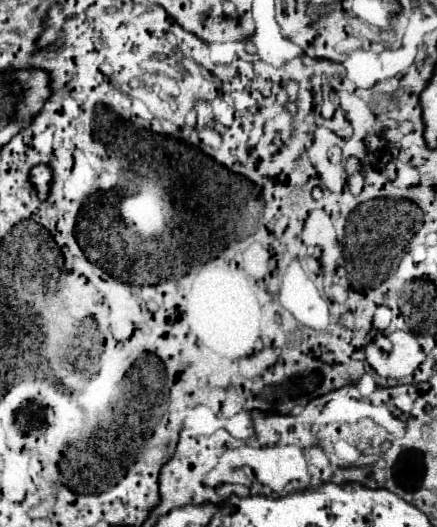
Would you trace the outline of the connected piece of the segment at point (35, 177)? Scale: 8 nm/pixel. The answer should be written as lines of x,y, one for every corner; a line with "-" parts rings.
40,164
40,166
34,166
32,172
30,172
30,182
34,184
36,192
38,192
38,198
40,200
46,200
48,194
50,194
50,182
52,182
52,174
50,174
50,168

